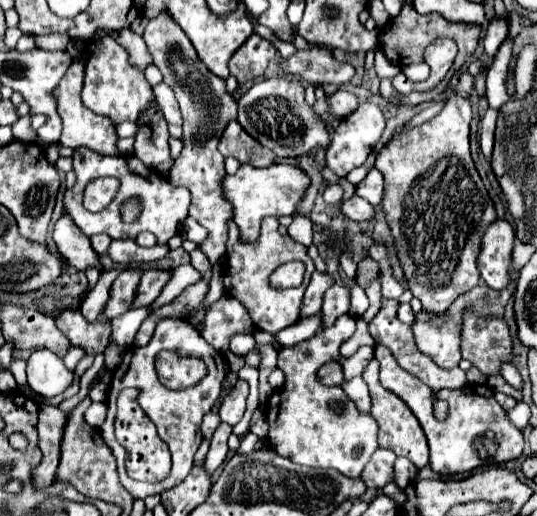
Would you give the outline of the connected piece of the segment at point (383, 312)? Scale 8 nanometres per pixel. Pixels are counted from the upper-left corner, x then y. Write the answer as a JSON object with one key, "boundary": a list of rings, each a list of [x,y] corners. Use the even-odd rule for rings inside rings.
{"boundary":[[[392,299],[382,301],[382,309],[380,309],[378,315],[368,323],[368,331],[370,331],[370,335],[374,337],[374,341],[376,341],[378,345],[388,347],[388,349],[392,351],[392,355],[396,357],[396,361],[400,363],[400,367],[406,369],[408,373],[420,377],[432,391],[440,391],[440,389],[460,389],[462,385],[466,385],[466,383],[468,383],[468,381],[466,381],[466,373],[464,373],[460,367],[450,369],[450,371],[448,371],[448,369],[442,369],[442,367],[436,367],[428,355],[424,355],[424,353],[418,351],[416,341],[414,341],[412,327],[406,325],[406,323],[400,323],[400,321],[396,319],[396,309],[398,309],[398,301],[392,301]]]}

